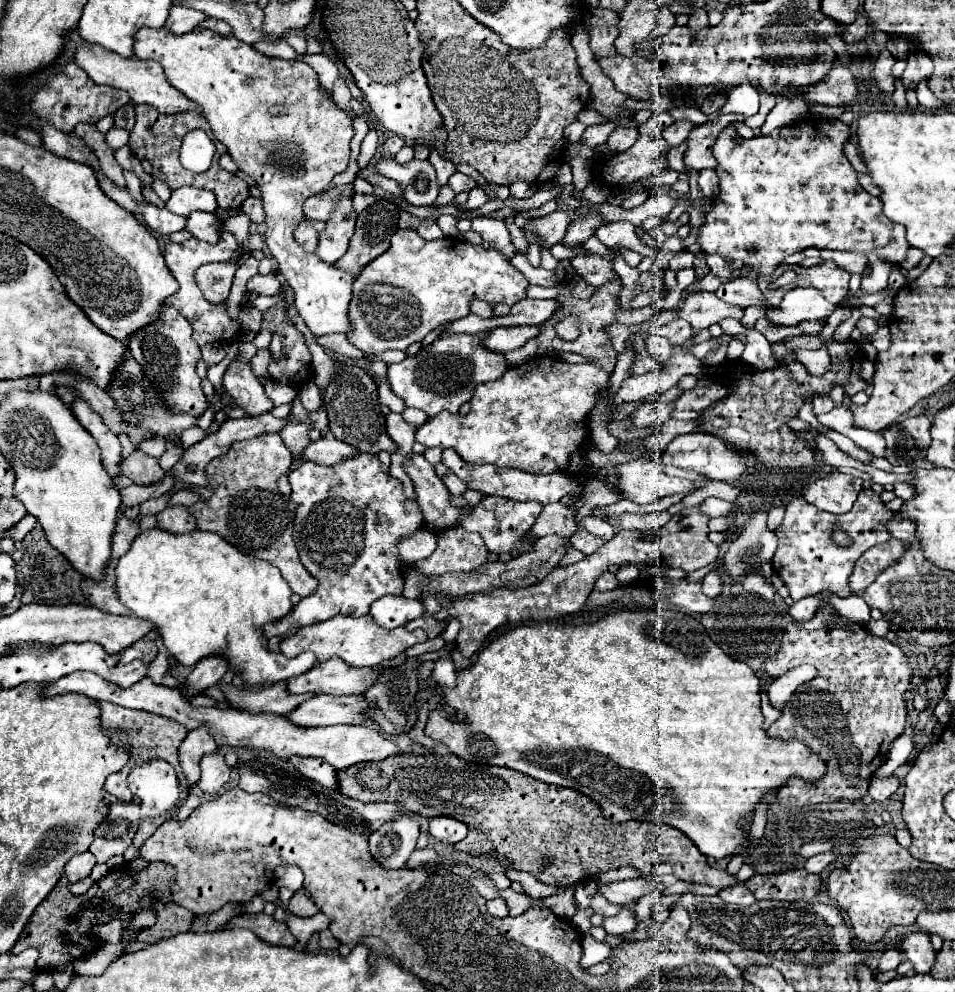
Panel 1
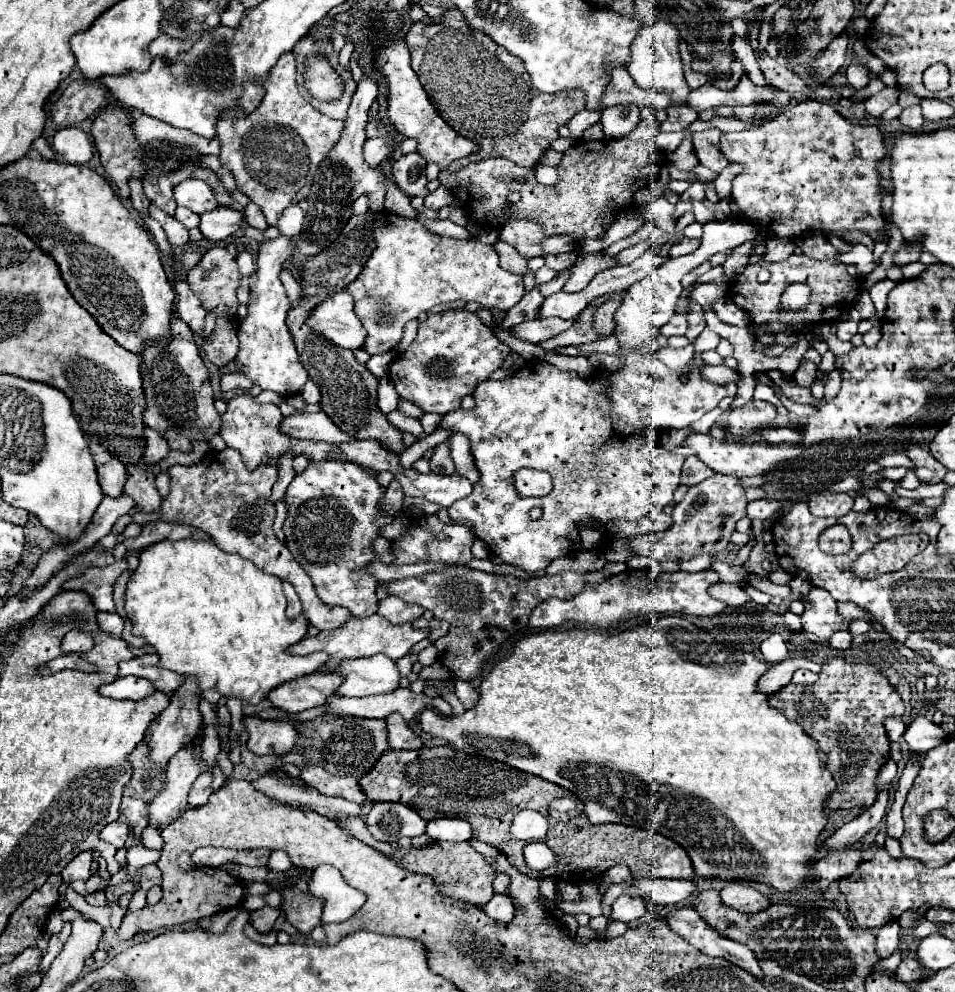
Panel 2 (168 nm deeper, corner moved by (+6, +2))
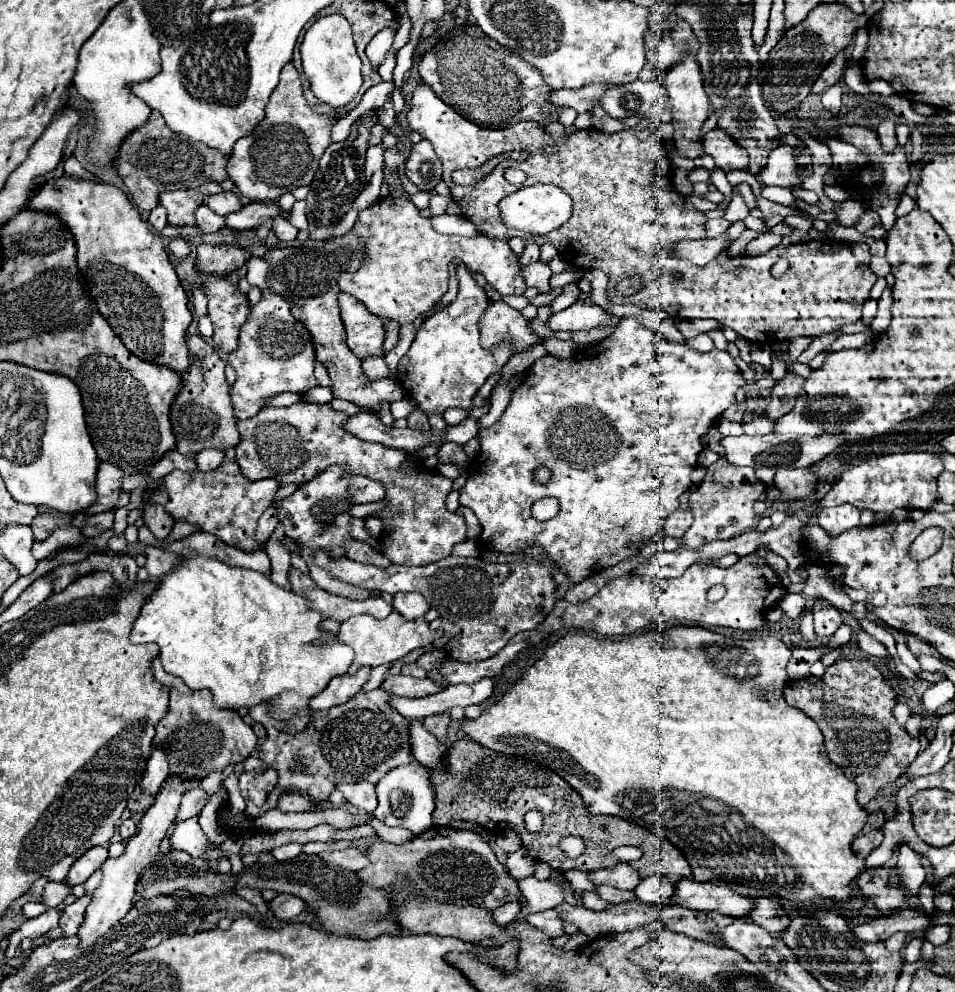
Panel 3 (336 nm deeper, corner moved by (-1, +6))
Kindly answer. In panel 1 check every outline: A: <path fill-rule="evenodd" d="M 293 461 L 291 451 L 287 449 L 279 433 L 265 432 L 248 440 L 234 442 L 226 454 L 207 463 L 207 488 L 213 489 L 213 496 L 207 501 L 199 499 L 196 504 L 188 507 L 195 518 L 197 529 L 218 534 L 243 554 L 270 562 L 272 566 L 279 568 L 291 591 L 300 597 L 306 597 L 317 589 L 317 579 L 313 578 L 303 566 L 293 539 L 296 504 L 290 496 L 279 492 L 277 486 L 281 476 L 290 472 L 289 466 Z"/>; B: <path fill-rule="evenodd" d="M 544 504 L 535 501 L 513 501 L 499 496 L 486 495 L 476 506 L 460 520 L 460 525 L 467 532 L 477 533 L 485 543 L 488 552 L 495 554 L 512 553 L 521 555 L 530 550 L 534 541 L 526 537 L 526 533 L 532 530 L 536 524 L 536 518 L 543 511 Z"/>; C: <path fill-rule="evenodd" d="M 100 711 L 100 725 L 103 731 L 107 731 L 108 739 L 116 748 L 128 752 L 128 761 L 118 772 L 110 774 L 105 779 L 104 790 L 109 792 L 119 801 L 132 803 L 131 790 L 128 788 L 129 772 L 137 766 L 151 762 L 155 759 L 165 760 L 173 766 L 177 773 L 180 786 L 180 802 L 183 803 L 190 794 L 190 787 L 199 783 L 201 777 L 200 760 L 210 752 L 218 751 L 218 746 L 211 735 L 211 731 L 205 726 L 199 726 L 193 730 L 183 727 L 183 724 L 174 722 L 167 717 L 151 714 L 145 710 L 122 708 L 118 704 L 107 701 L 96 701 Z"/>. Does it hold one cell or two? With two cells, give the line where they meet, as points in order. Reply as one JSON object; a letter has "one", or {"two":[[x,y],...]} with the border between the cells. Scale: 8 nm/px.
{"A":"one","B":"one","C":{"two":[[187,731],[178,746],[177,755],[180,768],[189,787]]}}

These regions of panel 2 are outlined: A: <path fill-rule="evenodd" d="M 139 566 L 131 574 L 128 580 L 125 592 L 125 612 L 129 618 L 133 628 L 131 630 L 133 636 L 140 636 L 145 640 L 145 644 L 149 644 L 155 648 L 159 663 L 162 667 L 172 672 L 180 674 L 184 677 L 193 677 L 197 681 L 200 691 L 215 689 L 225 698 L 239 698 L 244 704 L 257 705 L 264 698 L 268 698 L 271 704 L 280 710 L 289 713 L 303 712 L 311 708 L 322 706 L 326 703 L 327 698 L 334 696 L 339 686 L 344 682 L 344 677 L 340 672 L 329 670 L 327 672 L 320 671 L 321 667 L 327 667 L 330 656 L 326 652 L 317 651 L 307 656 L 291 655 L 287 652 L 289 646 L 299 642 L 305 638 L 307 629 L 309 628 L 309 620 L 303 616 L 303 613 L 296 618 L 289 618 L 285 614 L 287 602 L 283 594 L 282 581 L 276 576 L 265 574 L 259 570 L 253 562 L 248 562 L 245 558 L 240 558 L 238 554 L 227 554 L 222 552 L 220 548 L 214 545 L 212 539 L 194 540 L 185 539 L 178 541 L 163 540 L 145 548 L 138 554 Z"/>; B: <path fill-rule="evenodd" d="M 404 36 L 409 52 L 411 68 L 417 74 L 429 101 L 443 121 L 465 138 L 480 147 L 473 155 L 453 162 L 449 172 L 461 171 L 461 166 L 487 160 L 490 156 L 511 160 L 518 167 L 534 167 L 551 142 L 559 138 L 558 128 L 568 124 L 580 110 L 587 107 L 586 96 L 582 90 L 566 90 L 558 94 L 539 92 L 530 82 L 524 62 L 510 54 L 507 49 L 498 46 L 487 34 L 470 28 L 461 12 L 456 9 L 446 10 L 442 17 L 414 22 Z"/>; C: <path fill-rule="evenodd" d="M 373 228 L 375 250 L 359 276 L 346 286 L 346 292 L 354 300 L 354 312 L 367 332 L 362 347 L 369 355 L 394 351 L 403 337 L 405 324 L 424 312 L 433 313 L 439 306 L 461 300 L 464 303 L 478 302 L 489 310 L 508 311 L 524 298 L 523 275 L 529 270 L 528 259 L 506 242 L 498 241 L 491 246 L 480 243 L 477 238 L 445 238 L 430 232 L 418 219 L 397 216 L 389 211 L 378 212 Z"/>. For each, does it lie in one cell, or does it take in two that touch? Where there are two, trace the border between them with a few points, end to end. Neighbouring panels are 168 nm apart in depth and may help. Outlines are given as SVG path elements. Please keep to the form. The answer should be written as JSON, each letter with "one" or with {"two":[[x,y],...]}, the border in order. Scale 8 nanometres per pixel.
{"A":{"two":[[319,671],[317,670],[285,681],[275,687],[267,697]]},"B":"one","C":{"two":[[494,246],[499,258],[499,264],[504,269],[522,277]]}}

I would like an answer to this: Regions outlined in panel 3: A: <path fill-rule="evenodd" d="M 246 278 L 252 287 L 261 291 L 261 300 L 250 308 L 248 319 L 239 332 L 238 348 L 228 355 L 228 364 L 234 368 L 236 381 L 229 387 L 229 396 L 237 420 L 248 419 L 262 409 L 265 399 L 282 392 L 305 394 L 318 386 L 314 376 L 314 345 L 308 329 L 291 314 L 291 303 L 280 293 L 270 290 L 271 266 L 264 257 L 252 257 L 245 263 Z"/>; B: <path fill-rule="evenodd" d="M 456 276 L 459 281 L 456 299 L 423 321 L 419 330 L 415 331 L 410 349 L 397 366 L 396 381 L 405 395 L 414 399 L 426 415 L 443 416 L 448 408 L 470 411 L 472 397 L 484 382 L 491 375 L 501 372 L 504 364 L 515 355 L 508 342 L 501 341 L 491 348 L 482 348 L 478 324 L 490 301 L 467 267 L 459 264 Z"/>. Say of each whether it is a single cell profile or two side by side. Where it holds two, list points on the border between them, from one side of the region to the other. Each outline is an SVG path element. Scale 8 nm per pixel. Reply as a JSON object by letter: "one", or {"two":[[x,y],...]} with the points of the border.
{"A":"one","B":"one"}

